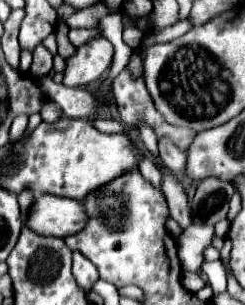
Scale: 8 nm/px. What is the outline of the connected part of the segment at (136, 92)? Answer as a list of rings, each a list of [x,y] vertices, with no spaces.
[[[123,69],[113,81],[113,97],[117,103],[119,117],[125,125],[137,129],[139,123],[149,125],[157,137],[169,139],[179,149],[187,151],[195,139],[195,131],[187,127],[175,127],[165,121],[165,117],[155,109],[155,103],[145,87],[143,77],[131,77],[129,69]]]

